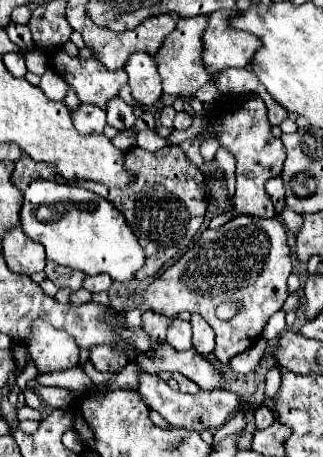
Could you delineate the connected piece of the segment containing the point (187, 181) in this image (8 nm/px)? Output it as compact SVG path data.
M132 147L124 157L124 167L134 173L134 181L130 187L124 189L112 189L98 183L82 183L84 189L90 189L104 199L108 199L122 215L126 217L130 229L138 237L138 243L142 245L146 253L144 267L134 275L136 279L154 277L158 271L166 265L170 265L178 255L182 255L194 241L194 235L198 233L204 213L208 207L208 201L204 197L204 175L202 171L192 165L180 147L162 147L154 153L144 151L142 147Z

